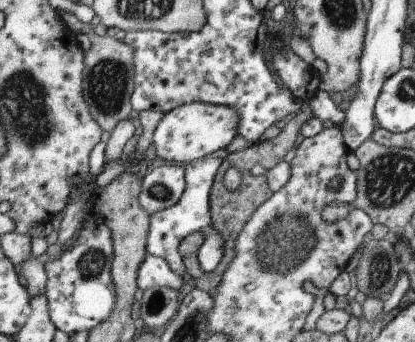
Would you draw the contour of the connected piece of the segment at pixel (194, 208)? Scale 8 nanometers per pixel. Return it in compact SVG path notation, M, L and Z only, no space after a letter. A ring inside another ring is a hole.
M207 156L204 160L199 159L183 165L184 189L179 200L173 206L155 212L149 217L149 230L147 230L147 238L145 238L145 252L157 258L163 258L167 262L167 266L177 276L181 277L186 272L177 250L179 242L187 235L203 232L204 229L210 226L208 194L220 162L221 159L217 157L211 158L211 156Z

